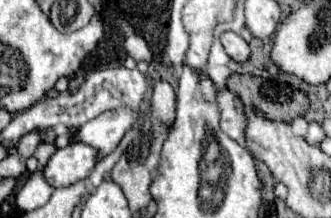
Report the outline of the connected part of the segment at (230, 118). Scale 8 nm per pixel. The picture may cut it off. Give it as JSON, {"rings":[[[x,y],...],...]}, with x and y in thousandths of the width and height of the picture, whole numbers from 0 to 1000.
{"rings":[[[677,381],[659,390],[659,482],[671,500],[671,555],[665,555],[665,592],[725,647],[743,647],[743,583],[749,583],[749,537],[731,509],[731,463],[713,445],[707,417],[695,417]]]}

